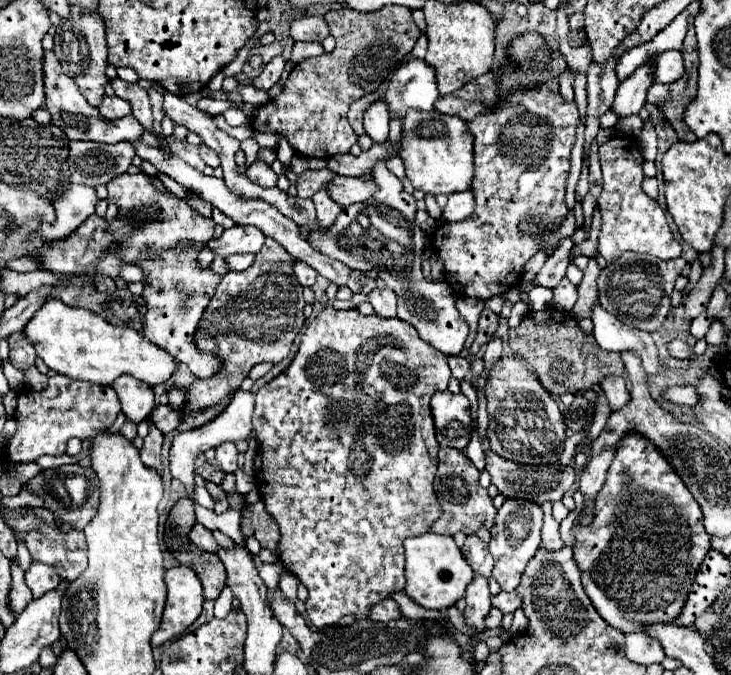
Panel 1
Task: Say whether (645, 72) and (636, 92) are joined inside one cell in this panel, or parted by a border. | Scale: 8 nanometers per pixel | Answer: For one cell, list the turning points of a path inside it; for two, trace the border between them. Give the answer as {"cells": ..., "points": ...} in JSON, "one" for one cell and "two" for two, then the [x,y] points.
{"cells":"one","points":[[641,82]]}

